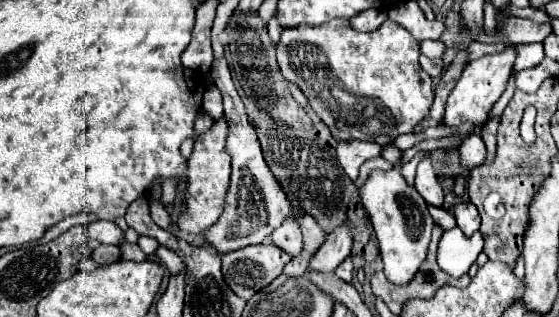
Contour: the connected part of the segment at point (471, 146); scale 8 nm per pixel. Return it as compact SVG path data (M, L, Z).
M471 134L459 148L461 152L461 164L471 170L471 168L477 168L483 160L485 160L485 144L481 140L481 136L477 134Z

